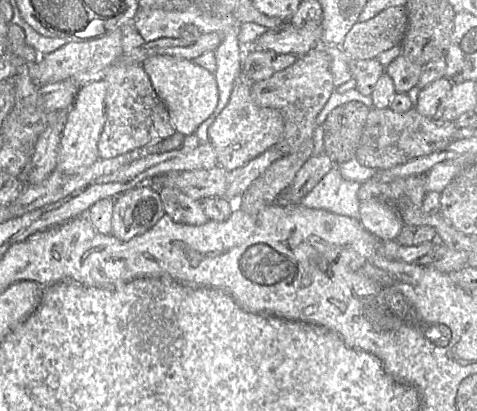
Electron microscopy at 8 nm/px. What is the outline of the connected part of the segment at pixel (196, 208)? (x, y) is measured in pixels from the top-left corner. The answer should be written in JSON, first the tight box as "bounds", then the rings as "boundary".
{"bounds":[159,188,209,225],"boundary":[[[164,188],[159,191],[159,194],[165,213],[174,222],[187,225],[202,225],[209,220],[202,207],[202,202],[189,197],[178,188]]]}

